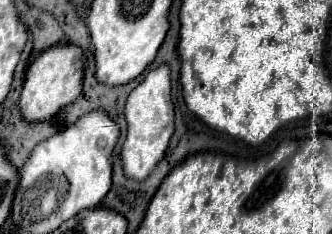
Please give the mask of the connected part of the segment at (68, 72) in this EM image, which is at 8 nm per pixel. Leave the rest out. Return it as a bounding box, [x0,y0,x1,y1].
[18,44,84,122]

